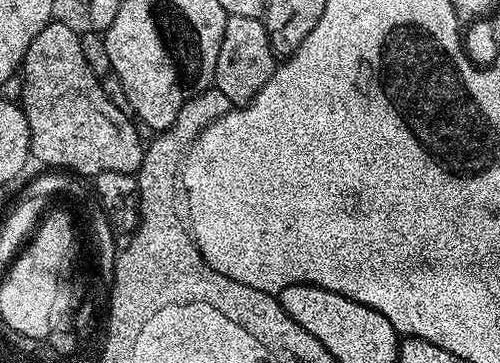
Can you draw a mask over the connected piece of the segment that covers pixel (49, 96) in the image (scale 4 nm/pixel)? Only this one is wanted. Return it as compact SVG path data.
M52 21L37 33L37 37L33 37L23 58L21 106L25 121L29 121L34 162L76 176L94 177L101 173L135 175L145 150L144 140L139 140L140 128L102 92L100 76L89 69L79 36L68 26Z

